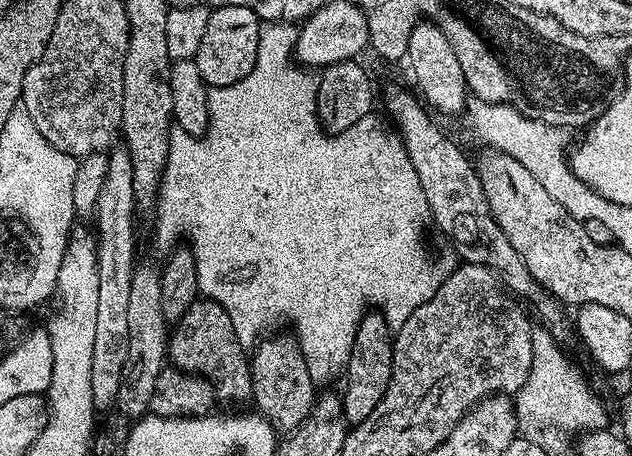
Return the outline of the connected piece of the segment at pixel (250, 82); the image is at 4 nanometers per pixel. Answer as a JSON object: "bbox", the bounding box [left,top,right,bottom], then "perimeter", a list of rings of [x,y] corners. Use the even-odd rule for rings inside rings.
{"bbox":[155,23,455,386],"perimeter":[[[266,23],[259,34],[259,54],[251,74],[247,74],[247,78],[239,78],[239,82],[226,88],[212,89],[209,98],[209,131],[200,138],[180,130],[172,133],[165,169],[161,174],[162,185],[157,194],[155,213],[157,212],[159,243],[173,246],[180,241],[177,240],[180,236],[189,239],[186,241],[195,260],[197,291],[204,299],[214,300],[216,304],[223,306],[223,310],[227,310],[227,318],[231,318],[231,326],[242,345],[252,345],[258,337],[276,329],[273,327],[283,323],[289,316],[289,324],[293,327],[292,335],[309,367],[309,377],[314,385],[321,386],[336,376],[338,379],[344,373],[349,356],[353,353],[355,330],[367,310],[374,308],[382,312],[390,329],[401,328],[403,322],[407,322],[407,318],[411,318],[411,314],[415,314],[415,310],[419,310],[419,306],[423,306],[423,302],[427,302],[435,294],[435,290],[439,290],[446,276],[453,271],[455,260],[452,255],[429,260],[425,253],[421,231],[425,228],[425,220],[427,224],[429,207],[423,194],[423,186],[419,186],[419,174],[415,174],[415,166],[411,166],[411,158],[400,135],[391,130],[384,119],[381,121],[377,114],[359,118],[359,122],[355,122],[355,126],[351,126],[346,132],[330,134],[322,127],[317,114],[318,77],[308,67],[295,63],[297,34],[298,29],[292,24]],[[331,158],[345,158],[345,170],[331,170]],[[353,164],[361,164],[361,180],[353,180],[353,188],[345,188],[345,172],[353,172]]]}

